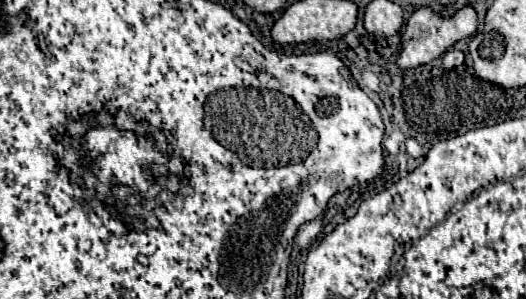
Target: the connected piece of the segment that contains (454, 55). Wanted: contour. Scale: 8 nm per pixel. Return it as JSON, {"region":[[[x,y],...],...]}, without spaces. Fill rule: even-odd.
{"region":[[[452,49],[452,51],[444,53],[442,63],[444,63],[444,67],[446,67],[446,69],[458,67],[458,65],[462,65],[462,63],[464,63],[464,53],[462,53],[462,51],[458,51],[458,49]]]}

